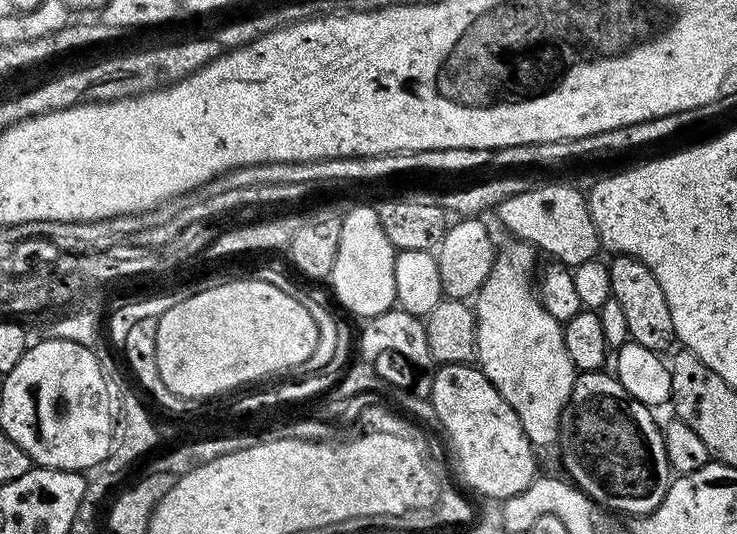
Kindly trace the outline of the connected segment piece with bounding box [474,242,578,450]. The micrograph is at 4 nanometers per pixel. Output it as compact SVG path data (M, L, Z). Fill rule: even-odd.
M512 242L508 249L497 251L488 277L474 297L476 313L476 354L478 367L490 378L490 382L506 398L506 402L518 414L522 430L532 447L543 450L557 443L562 431L564 407L572 393L578 369L566 350L564 329L540 304L537 289L534 287L534 269L537 267L532 245Z

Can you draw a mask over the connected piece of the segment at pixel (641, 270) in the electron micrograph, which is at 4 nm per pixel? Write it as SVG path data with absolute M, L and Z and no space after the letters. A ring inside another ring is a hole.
M616 254L611 259L608 269L612 299L622 306L631 343L646 346L646 350L651 352L667 353L676 340L676 331L674 321L670 319L670 306L666 306L666 294L662 294L662 286L658 286L658 278L654 278L654 274L650 274L650 266L638 258Z

